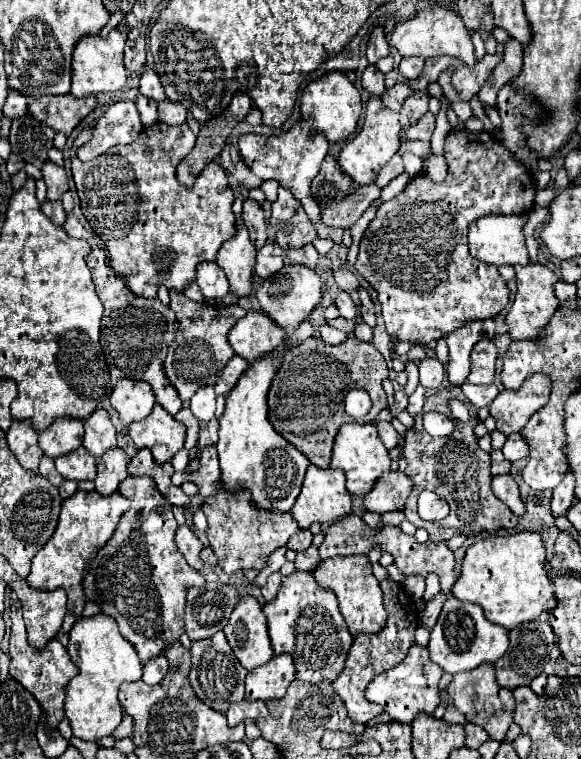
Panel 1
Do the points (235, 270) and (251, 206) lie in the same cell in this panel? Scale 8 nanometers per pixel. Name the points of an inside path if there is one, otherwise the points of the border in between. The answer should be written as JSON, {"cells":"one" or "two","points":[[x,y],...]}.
{"cells":"two","points":[[243,215],[245,226],[248,228],[249,231],[250,241],[252,241],[253,246],[256,246],[257,248]]}

